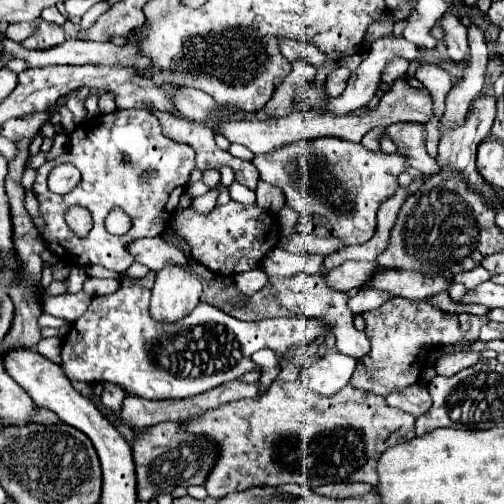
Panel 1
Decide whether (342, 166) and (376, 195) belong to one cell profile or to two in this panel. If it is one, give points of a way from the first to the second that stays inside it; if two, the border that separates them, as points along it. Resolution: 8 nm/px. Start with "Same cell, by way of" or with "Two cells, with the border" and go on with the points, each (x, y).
Same cell, by way of (364, 173), (369, 187)

